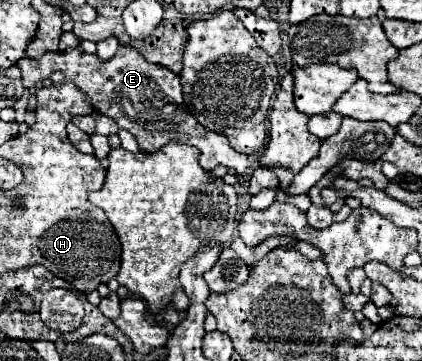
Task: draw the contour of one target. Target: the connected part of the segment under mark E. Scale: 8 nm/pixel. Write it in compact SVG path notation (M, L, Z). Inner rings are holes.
M70 47L58 53L48 53L40 59L20 59L16 63L22 71L24 89L32 89L42 85L44 79L50 79L52 73L62 73L66 79L74 81L74 85L84 91L94 107L94 111L114 119L118 127L130 131L140 151L154 153L170 141L194 145L200 149L200 165L204 169L214 169L216 165L226 165L236 173L244 173L248 169L248 155L238 153L230 147L228 137L208 131L200 125L192 113L184 107L182 99L182 83L180 77L166 67L148 63L134 47L118 47L116 55L110 61L102 61L96 53L86 53L80 47Z

